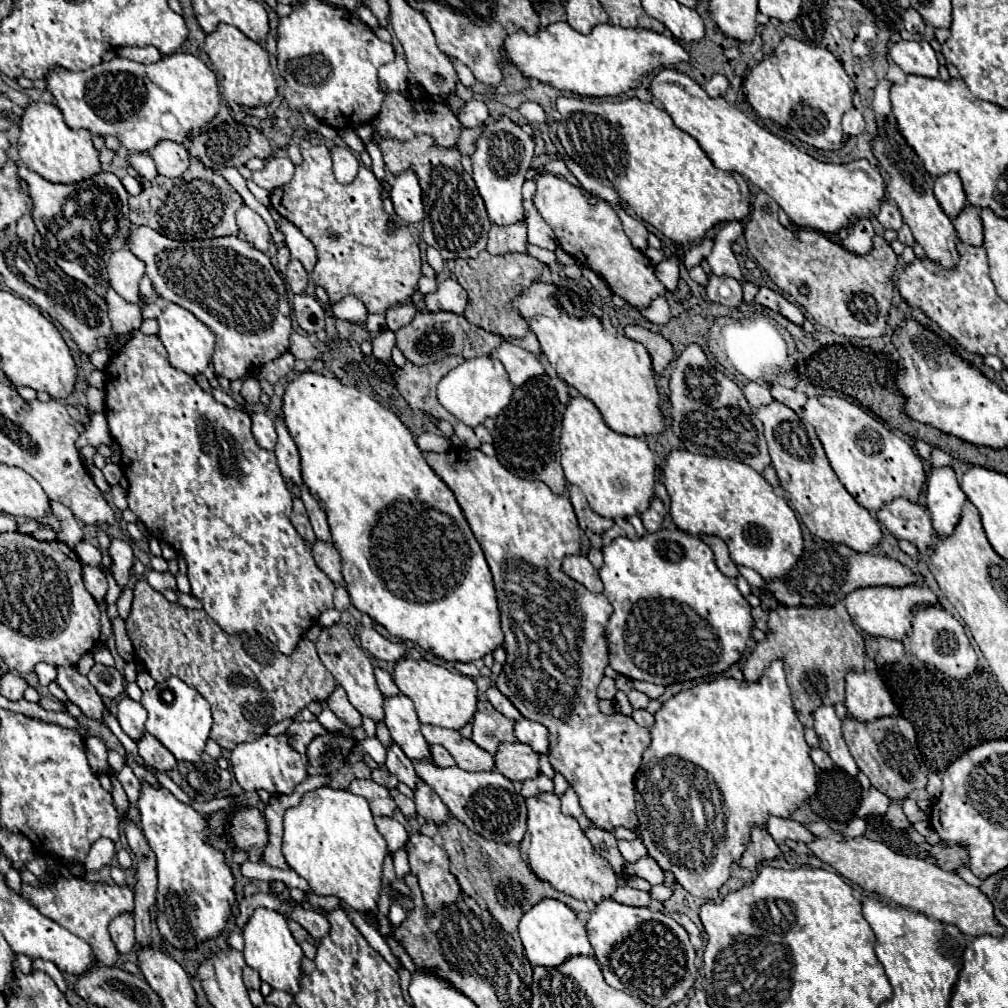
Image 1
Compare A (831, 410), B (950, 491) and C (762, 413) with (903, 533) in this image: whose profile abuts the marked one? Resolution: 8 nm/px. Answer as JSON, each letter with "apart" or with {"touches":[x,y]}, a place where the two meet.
{"A":{"touches":[895,499]},"B":{"touches":[930,522]},"C":{"touches":[876,518]}}

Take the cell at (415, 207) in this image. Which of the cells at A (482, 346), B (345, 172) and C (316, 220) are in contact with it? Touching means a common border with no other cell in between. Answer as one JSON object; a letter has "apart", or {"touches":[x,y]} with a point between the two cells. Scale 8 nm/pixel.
{"A":"apart","B":"apart","C":{"touches":[406,220]}}

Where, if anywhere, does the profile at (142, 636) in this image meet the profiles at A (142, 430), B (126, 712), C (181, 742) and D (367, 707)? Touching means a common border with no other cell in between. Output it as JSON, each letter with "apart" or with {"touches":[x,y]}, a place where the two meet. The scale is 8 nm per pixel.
{"A":{"touches":[221,627]},"B":"apart","C":{"touches":[198,693]},"D":{"touches":[324,665]}}

